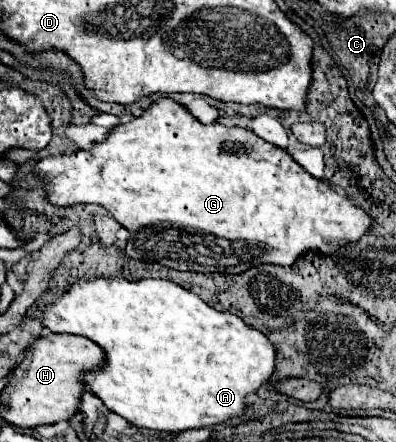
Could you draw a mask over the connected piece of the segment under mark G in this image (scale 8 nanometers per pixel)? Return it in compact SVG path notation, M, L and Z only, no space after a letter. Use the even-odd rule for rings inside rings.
M162 97L156 103L152 103L150 109L146 109L140 117L118 125L116 129L112 129L106 137L106 141L96 143L92 149L88 149L90 157L86 157L86 149L80 149L76 153L70 155L54 155L54 157L44 157L38 161L36 171L48 179L46 191L48 191L48 199L58 205L58 207L66 207L66 205L86 205L86 203L100 203L108 209L108 213L130 231L130 239L126 245L126 253L132 259L142 259L142 261L156 261L160 265L166 265L170 269L176 271L198 271L198 273L226 273L226 275L238 275L244 273L256 265L264 265L264 263L272 263L272 265L282 265L282 267L290 267L292 263L296 263L296 259L300 259L302 255L314 253L314 255L332 255L336 253L340 247L344 247L344 243L352 243L356 239L360 239L368 227L372 227L372 215L368 215L368 211L364 211L362 207L356 207L354 201L350 197L346 197L346 193L342 189L334 189L330 187L324 179L318 179L314 175L310 175L300 163L296 163L296 159L286 151L280 149L268 141L264 141L262 137L258 137L254 131L250 129L242 129L242 127L228 127L220 121L204 125L200 123L184 105L176 103L170 97ZM160 223L170 223L176 225L180 229L170 229L170 233L174 237L168 237L166 231L162 231L158 225Z

